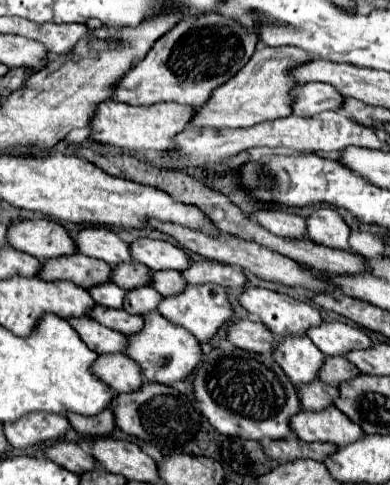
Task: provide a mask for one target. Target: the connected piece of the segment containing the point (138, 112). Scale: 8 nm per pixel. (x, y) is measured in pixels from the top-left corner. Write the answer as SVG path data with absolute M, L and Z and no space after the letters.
M106 101L98 107L96 117L92 119L92 135L90 139L102 145L114 145L126 151L142 151L142 149L154 149L168 153L172 151L174 137L186 129L190 119L196 115L196 107L190 105L178 105L178 103L156 103L148 107L132 107L126 103L114 103Z

